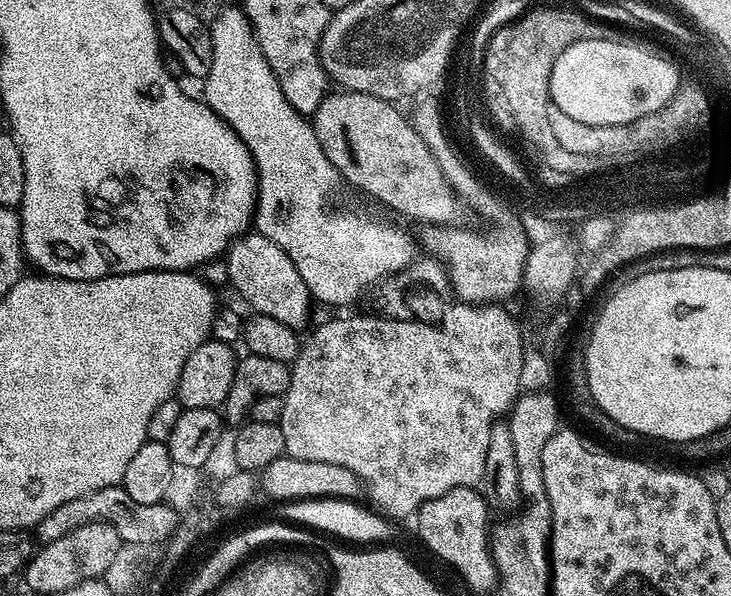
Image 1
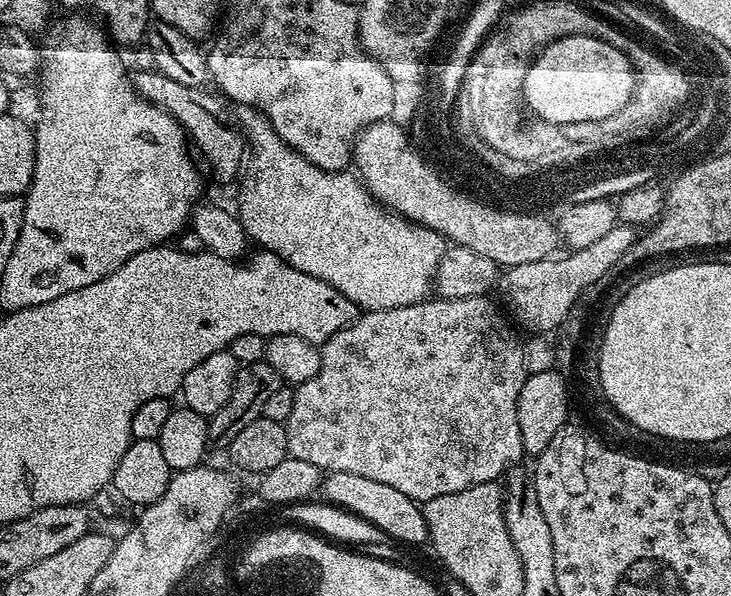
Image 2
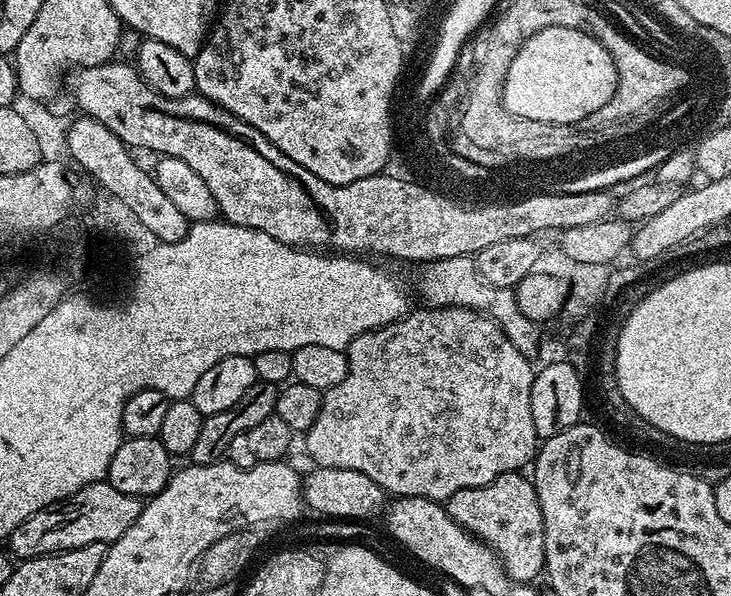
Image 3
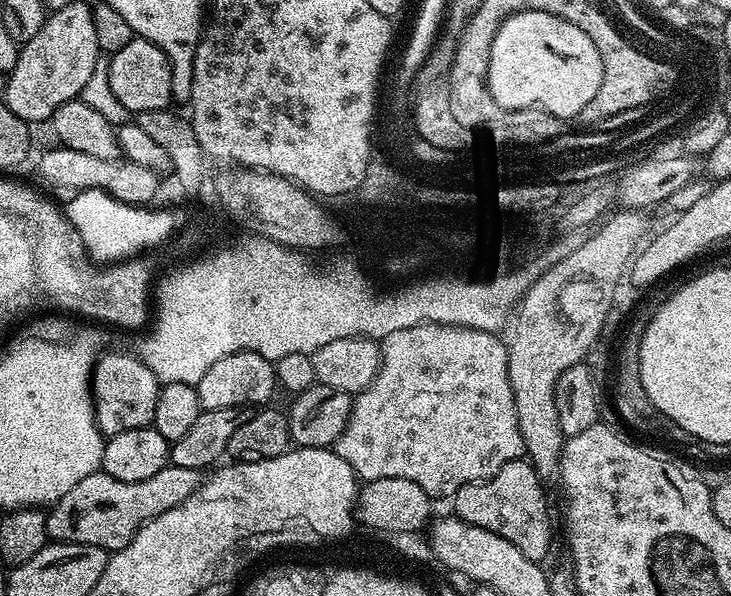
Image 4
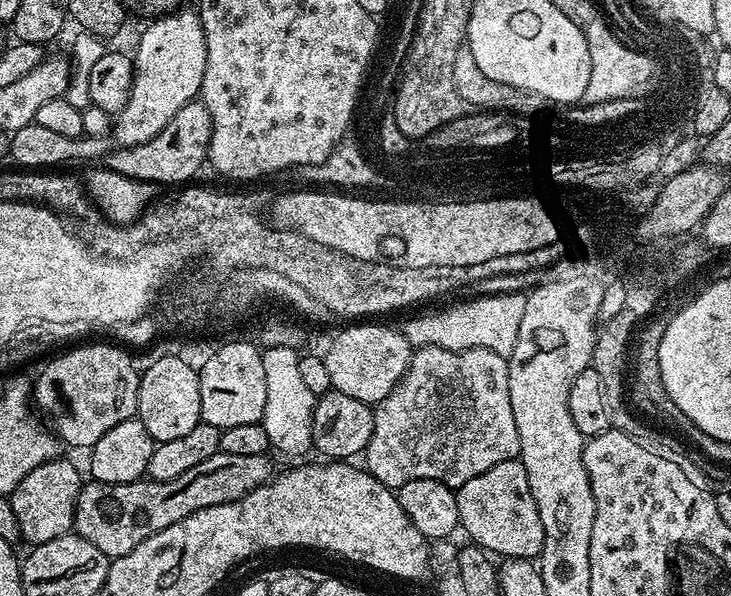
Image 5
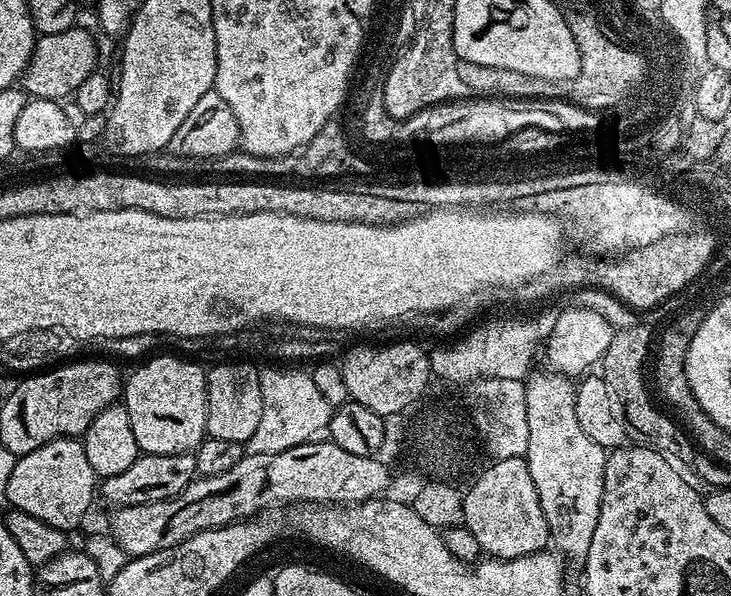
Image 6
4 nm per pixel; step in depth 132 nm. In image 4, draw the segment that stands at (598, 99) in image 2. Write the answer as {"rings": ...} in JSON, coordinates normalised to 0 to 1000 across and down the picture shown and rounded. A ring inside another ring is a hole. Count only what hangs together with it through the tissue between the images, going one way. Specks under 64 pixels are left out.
{"rings":[[[736,17],[702,20],[684,39],[670,84],[666,128],[668,153],[681,178],[699,183],[740,181],[758,195],[787,198],[796,178],[802,178],[813,158],[818,158],[822,144],[824,97],[818,84],[813,84],[813,70],[807,70],[807,64],[802,64],[791,44]]]}

